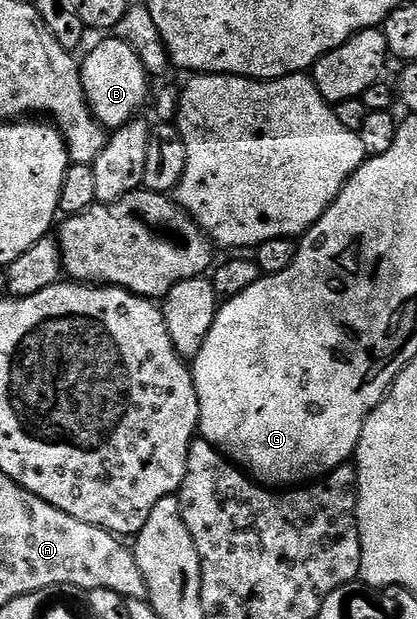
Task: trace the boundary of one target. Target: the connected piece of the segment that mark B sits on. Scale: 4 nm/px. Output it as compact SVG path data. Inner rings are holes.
M106 37L103 43L98 43L83 58L80 63L84 95L98 123L107 132L120 129L139 114L142 106L147 106L151 94L151 76L147 75L144 65L140 65L140 57L124 45L117 37ZM146 94L147 99L146 99Z

